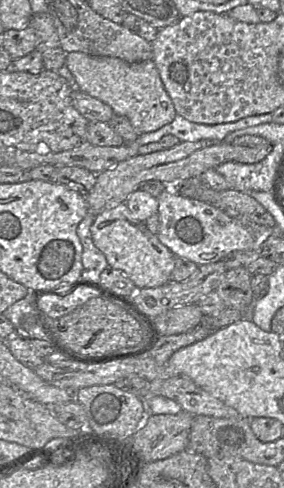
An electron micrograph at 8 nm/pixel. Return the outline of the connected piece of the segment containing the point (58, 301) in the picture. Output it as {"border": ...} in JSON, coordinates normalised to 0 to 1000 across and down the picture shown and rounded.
{"border":[[[278,586],[232,607],[204,607],[151,596],[137,600],[120,629],[151,645],[201,654],[243,643],[275,627],[335,609],[356,609],[352,600],[338,592],[306,586]]]}

